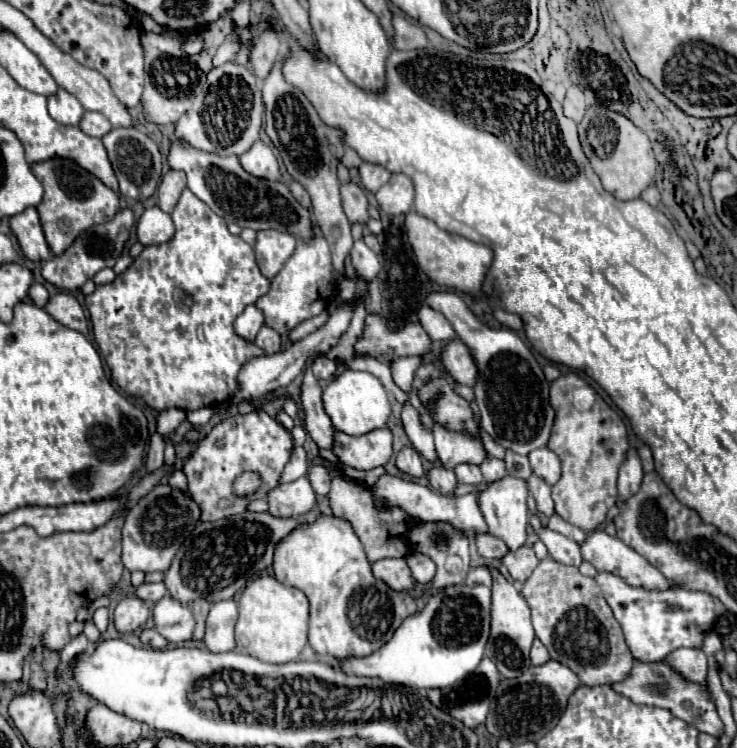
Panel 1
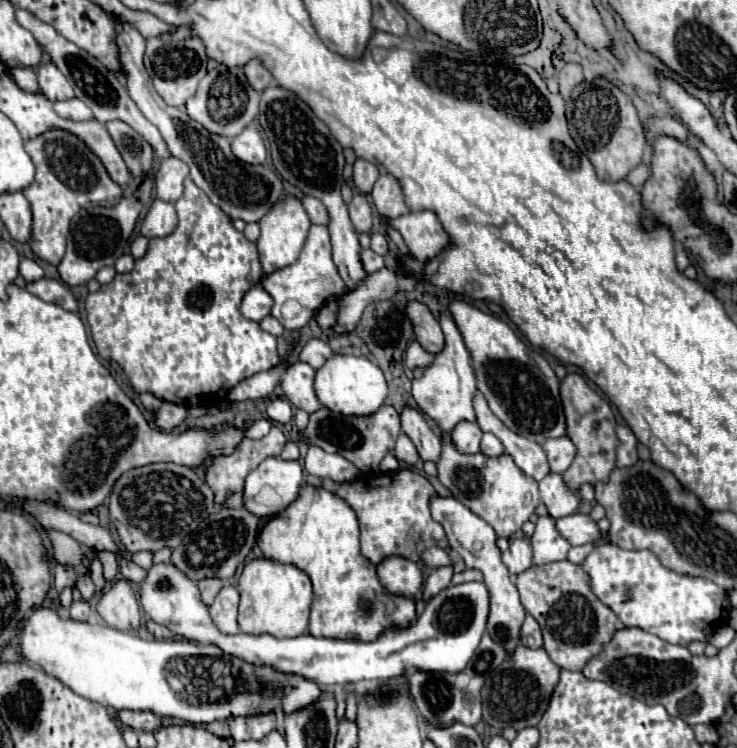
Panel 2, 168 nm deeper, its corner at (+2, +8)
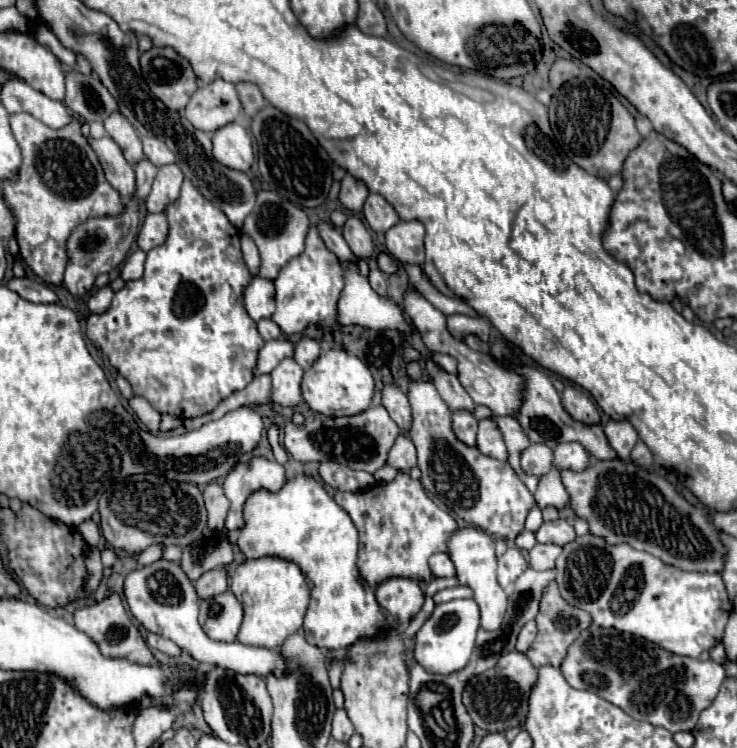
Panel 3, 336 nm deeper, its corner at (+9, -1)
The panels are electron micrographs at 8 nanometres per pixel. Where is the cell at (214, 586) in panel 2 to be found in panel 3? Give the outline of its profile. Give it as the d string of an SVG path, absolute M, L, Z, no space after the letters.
M215 568L211 572L205 572L197 582L195 582L195 592L201 600L223 594L227 590L227 572L223 568Z

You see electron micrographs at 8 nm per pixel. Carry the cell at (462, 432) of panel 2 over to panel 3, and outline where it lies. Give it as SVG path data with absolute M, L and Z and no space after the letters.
M455 412L453 414L453 432L457 440L461 440L467 446L475 446L477 436L477 418L469 412Z

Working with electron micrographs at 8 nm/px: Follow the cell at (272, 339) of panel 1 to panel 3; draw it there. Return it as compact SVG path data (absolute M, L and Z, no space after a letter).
M269 318L259 320L259 322L257 322L257 328L259 328L259 334L261 334L261 338L263 338L265 342L267 342L267 340L275 340L275 338L281 336L279 326L277 326L273 320L269 320Z

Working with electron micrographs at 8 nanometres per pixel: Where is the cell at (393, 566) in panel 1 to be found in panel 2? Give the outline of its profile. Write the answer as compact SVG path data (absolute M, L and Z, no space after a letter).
M388 557L378 567L380 583L392 593L402 597L414 597L422 587L420 565L404 557Z

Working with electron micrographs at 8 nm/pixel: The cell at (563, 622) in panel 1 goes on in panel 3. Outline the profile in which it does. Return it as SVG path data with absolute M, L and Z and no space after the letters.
M549 582L549 586L545 588L543 596L541 596L541 602L539 602L539 612L535 616L535 622L537 622L537 638L535 642L531 644L531 648L527 650L527 658L537 666L555 666L555 668L561 668L565 656L567 656L567 650L569 646L581 636L583 628L589 628L591 626L591 616L579 608L573 608L559 592L557 588L557 582Z

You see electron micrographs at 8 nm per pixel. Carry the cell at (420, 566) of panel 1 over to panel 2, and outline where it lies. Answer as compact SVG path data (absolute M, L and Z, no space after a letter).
M430 547L422 553L422 563L436 569L436 567L446 567L446 565L452 565L452 557L446 549L440 549L440 547Z

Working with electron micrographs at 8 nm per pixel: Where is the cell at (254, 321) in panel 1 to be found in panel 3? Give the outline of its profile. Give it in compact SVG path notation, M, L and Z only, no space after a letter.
M255 276L253 282L245 288L243 302L245 302L247 314L255 322L259 322L261 318L269 318L275 312L275 288L273 288L273 282Z

